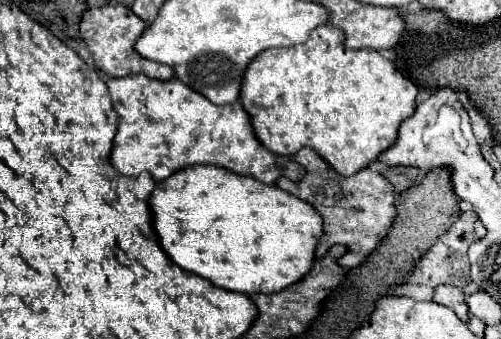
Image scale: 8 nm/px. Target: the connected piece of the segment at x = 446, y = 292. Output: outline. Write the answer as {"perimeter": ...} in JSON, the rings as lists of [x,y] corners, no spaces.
{"perimeter":[[[440,285],[434,291],[434,301],[440,303],[440,305],[444,305],[444,307],[450,307],[460,317],[460,321],[468,323],[470,317],[468,317],[468,307],[466,307],[462,289],[458,289],[454,285]]]}

